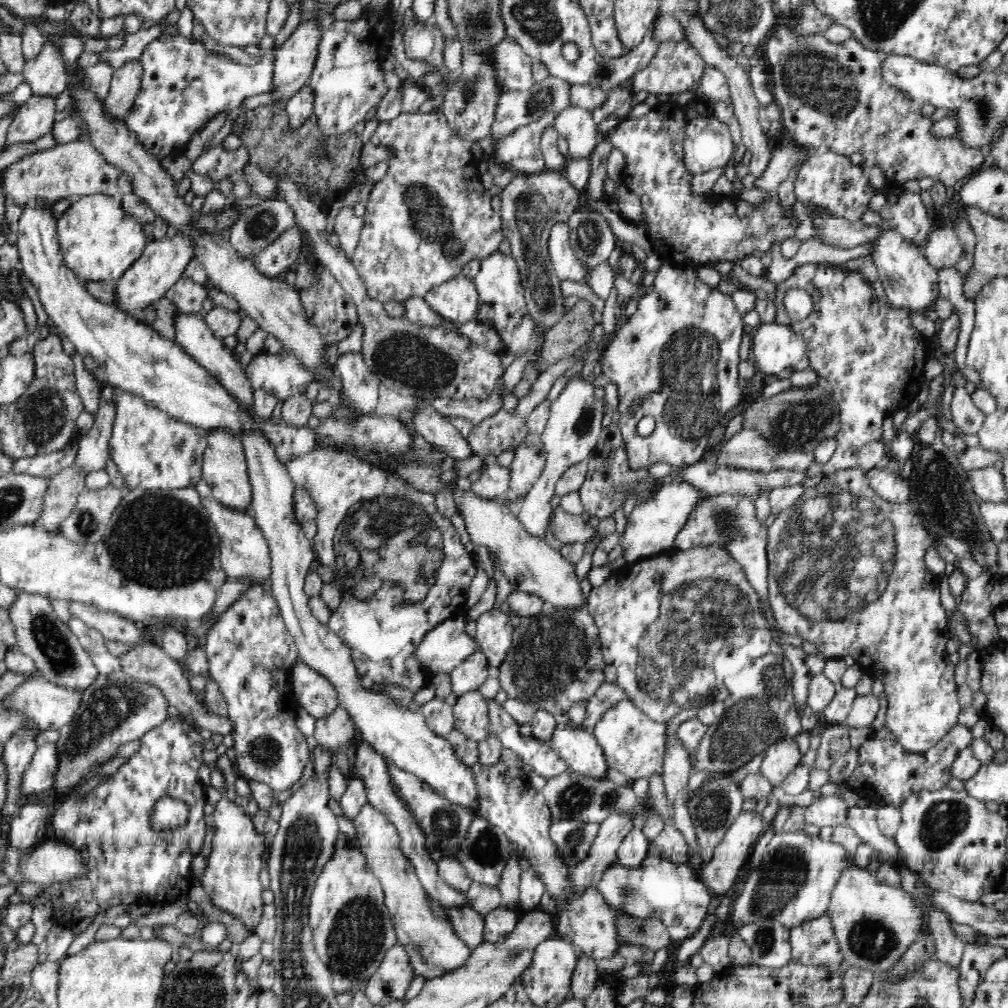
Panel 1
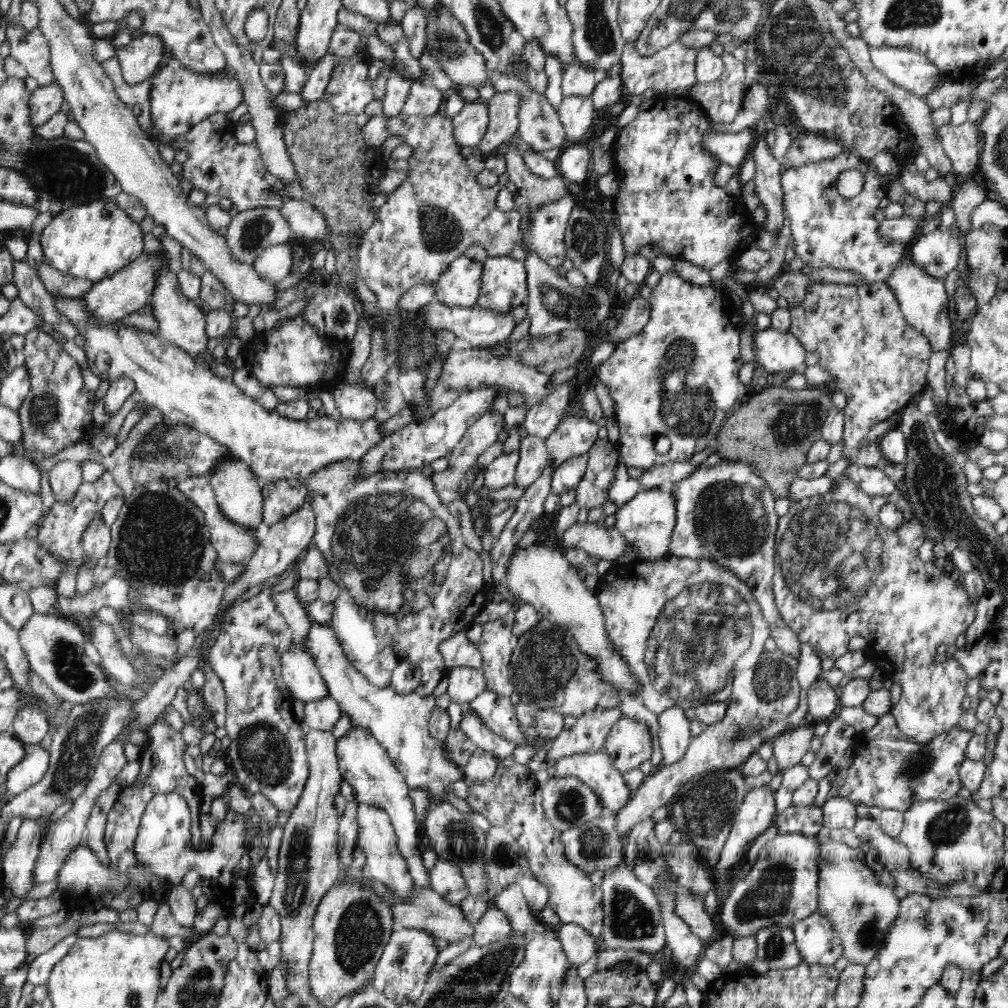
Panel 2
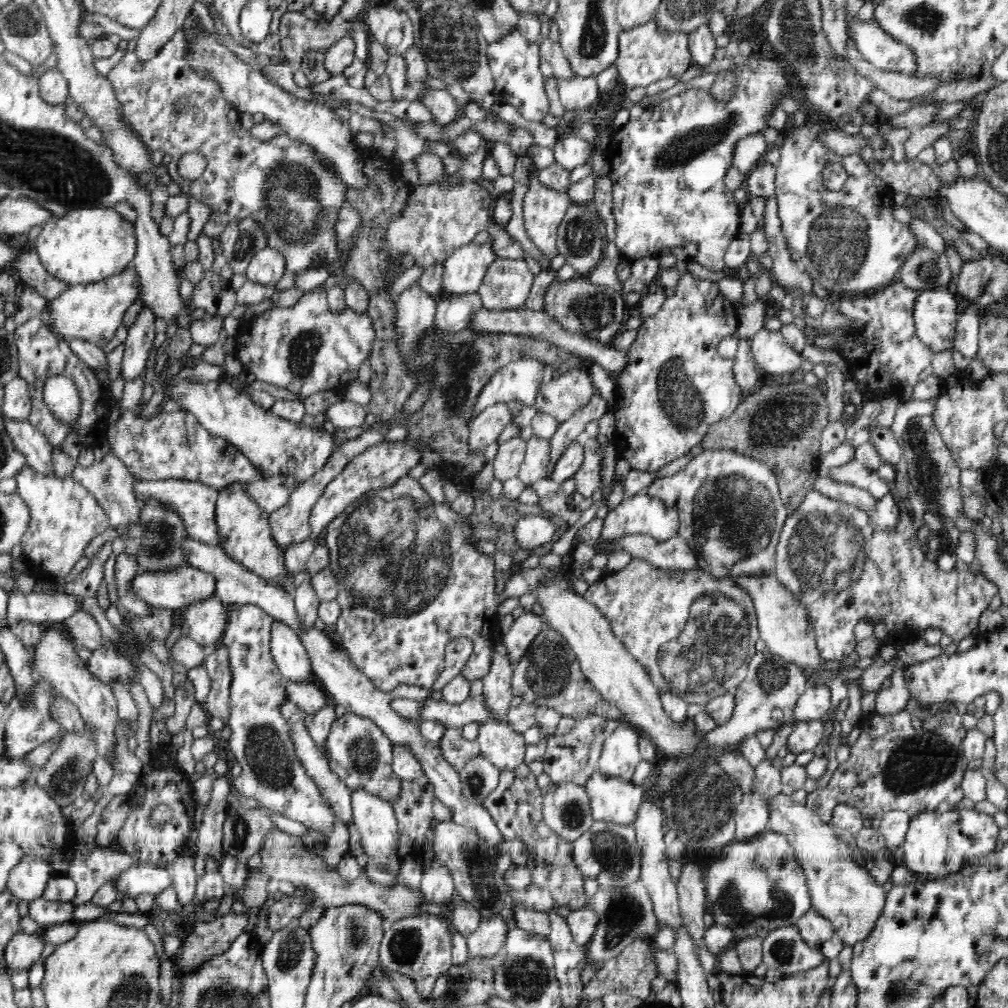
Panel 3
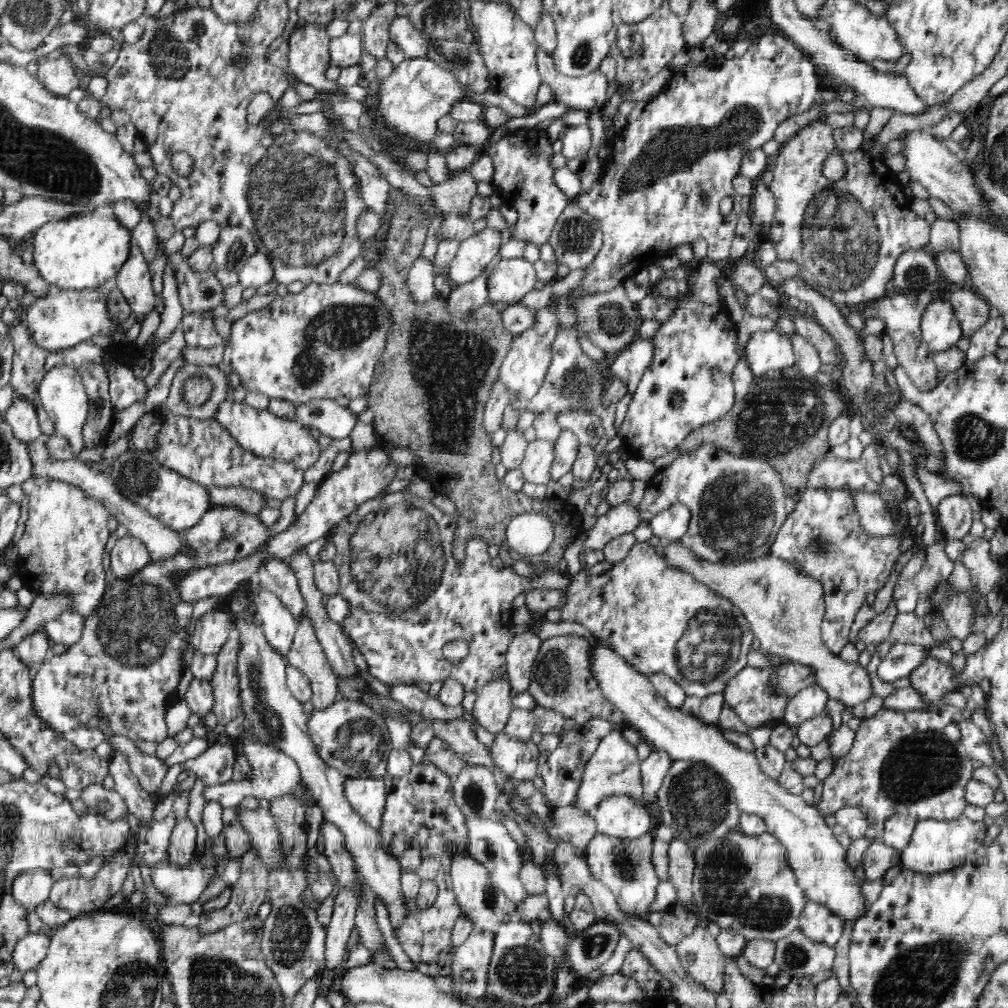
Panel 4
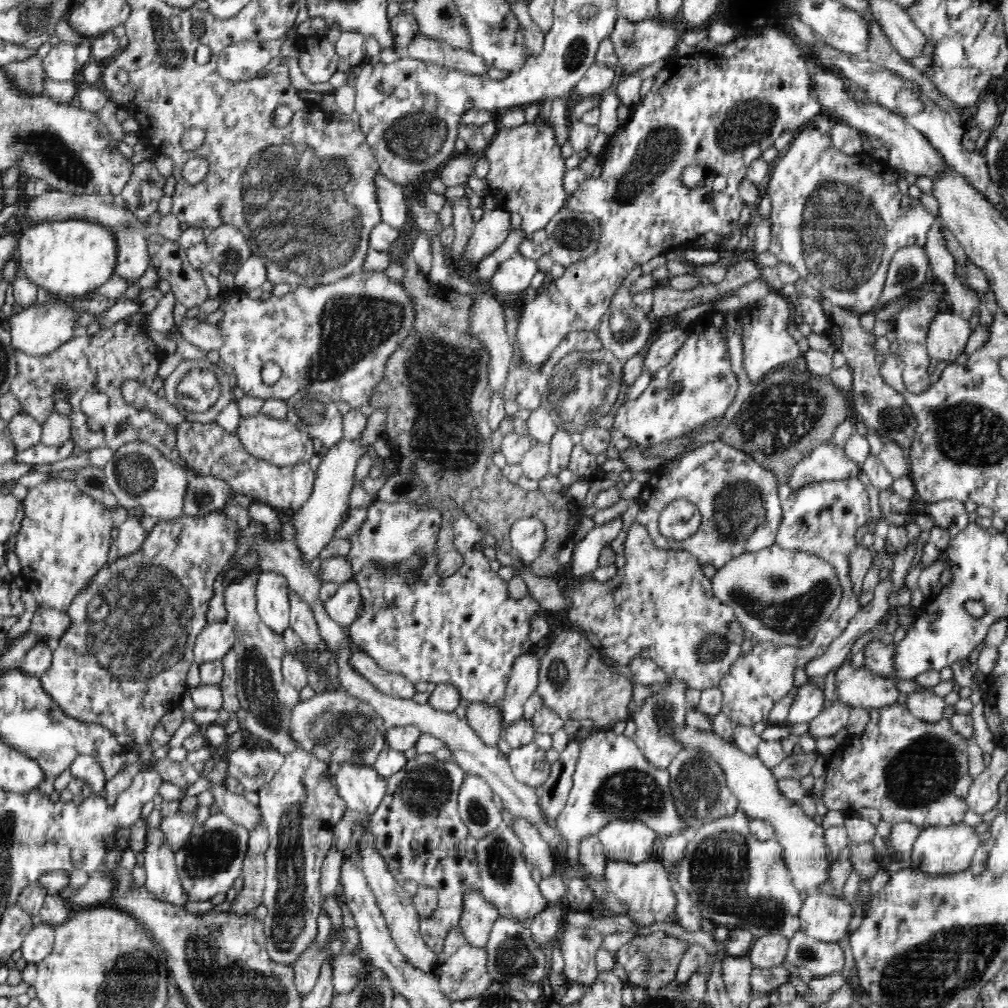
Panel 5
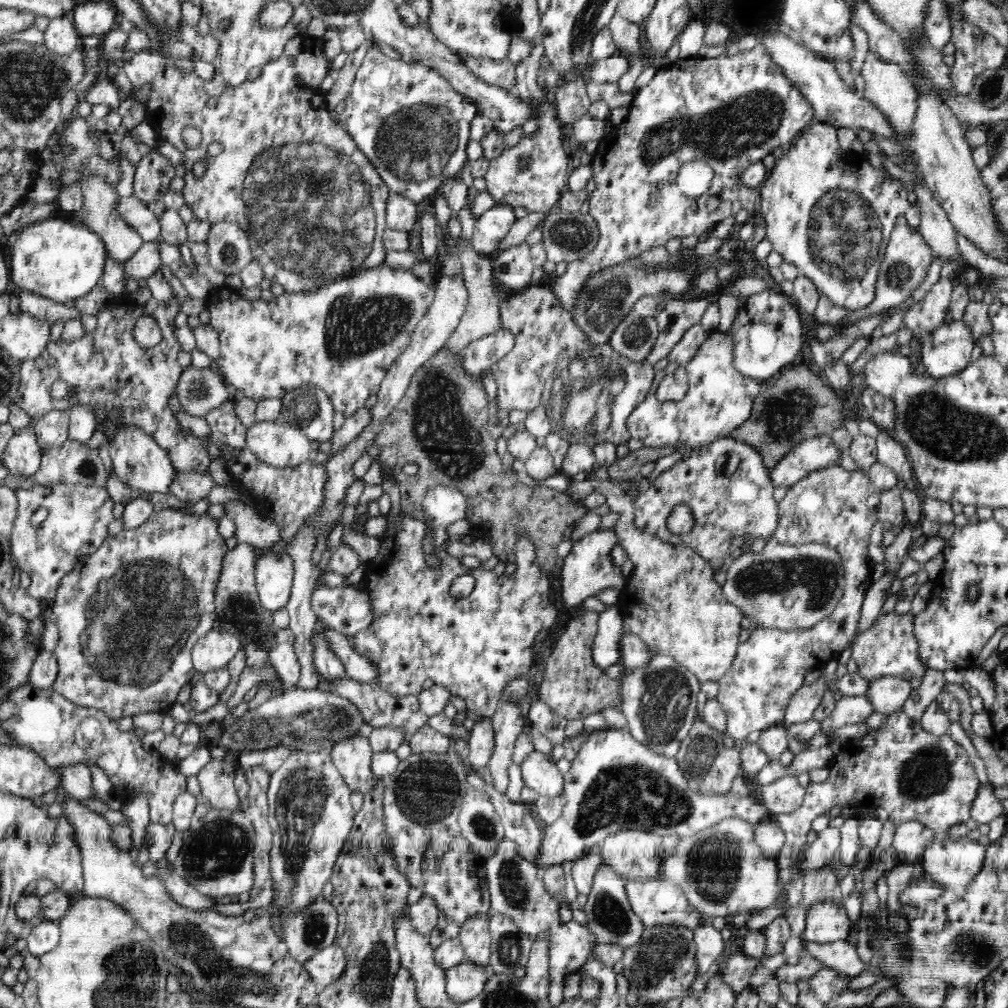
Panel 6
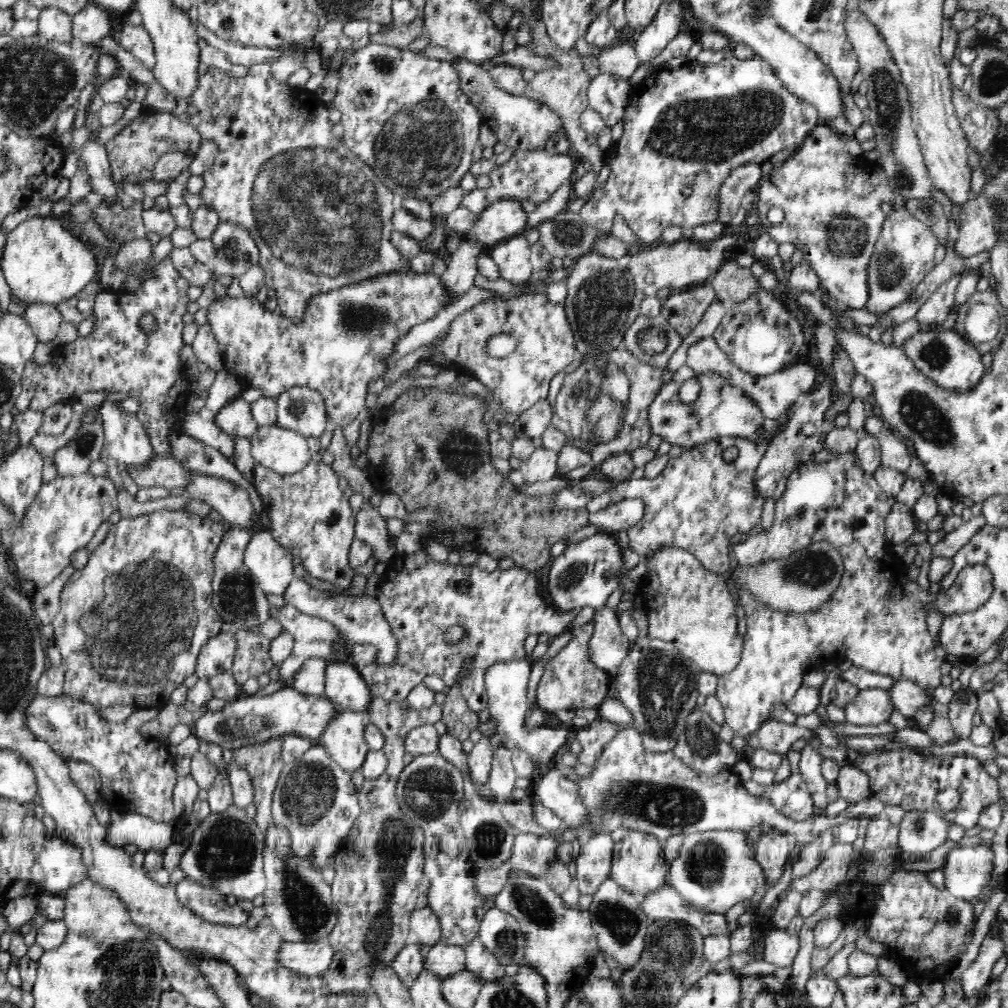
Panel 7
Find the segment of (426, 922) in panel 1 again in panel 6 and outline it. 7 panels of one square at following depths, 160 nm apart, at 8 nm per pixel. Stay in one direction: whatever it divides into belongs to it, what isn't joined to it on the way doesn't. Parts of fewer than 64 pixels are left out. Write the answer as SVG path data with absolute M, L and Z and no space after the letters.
M364 733L334 741L330 756L351 792L370 792L377 778L371 769L372 745Z

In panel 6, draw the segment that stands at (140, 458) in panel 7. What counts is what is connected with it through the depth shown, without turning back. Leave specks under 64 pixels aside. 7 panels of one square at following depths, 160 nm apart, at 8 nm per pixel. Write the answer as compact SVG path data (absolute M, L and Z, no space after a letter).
M133 424L119 425L115 436L108 440L108 449L110 449L110 458L114 468L114 476L124 482L128 488L138 490L140 494L166 494L170 492L170 484L174 480L174 472L177 470L172 465L172 459L168 457L166 451L142 429Z

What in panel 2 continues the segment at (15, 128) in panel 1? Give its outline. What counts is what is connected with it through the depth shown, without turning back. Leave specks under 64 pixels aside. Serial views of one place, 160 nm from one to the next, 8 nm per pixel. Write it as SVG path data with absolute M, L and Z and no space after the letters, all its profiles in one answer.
M58 82L34 90L30 96L30 111L33 114L34 126L40 127L48 122L61 110L64 101L64 92Z

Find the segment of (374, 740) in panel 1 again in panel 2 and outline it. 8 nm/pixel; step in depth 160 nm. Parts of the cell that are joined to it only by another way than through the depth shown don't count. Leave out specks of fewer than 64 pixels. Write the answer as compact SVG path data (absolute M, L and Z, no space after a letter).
M311 621L303 648L314 660L332 697L351 718L351 724L368 728L373 737L386 749L394 766L402 773L410 789L422 788L438 798L455 782L463 780L462 768L444 755L445 741L436 740L428 728L431 712L436 706L435 697L418 696L418 693L397 693L391 687L374 687L346 658L335 630L330 625Z

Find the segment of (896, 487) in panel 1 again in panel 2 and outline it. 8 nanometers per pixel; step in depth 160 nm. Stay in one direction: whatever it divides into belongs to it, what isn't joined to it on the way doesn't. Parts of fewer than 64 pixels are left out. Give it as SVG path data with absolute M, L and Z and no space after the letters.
M849 464L841 477L850 477L868 496L886 496L896 490L896 482L892 481L884 469Z

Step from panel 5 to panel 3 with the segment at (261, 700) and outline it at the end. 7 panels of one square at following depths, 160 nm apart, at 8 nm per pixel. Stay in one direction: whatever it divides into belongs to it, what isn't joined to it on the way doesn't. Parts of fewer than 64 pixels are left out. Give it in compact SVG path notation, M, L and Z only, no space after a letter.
M288 698L284 700L284 704L278 706L278 710L282 711L282 718L286 721L286 726L290 727L290 740L294 743L297 757L302 761L302 766L306 769L306 774L310 775L312 781L316 783L321 795L326 797L326 801L328 801L329 807L334 811L336 819L346 824L346 826L354 824L354 814L352 813L351 807L352 791L330 768L326 756L322 754L321 748L317 747L313 737L310 736L306 724L304 724L304 718L306 718L307 712L304 712L304 710Z

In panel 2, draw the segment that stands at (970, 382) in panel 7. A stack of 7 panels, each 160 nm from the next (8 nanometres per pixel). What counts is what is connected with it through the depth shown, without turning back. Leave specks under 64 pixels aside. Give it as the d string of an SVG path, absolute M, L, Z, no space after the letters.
M901 258L894 272L890 275L890 280L886 283L892 288L894 296L897 297L902 314L911 326L926 339L930 341L933 352L946 350L951 346L952 340L952 317L950 316L950 300L943 280L922 271L922 267L914 266L910 258Z

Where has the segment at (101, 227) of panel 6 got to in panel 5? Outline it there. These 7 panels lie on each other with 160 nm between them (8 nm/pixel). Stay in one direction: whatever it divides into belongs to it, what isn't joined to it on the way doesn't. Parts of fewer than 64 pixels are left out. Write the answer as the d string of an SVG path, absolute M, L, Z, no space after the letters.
M135 227L115 232L114 239L118 249L115 273L133 285L140 280L149 266L147 239L142 237L140 232L135 231Z

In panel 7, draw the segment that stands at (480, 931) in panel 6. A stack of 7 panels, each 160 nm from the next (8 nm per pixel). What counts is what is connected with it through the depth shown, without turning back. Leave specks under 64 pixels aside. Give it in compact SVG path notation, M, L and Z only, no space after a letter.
M476 935L463 947L465 950L465 969L476 975L482 985L489 980L496 980L504 976L504 966L488 951L484 943Z

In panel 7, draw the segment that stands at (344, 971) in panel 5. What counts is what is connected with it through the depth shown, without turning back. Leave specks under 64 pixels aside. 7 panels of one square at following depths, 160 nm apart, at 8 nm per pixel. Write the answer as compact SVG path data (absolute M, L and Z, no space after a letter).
M327 938L316 942L282 942L278 950L280 965L295 970L311 979L325 976L334 951Z

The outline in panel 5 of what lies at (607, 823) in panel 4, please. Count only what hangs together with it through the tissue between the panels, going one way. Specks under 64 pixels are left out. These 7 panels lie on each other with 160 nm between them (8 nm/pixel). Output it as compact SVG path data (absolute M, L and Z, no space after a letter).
M614 820L597 835L607 859L638 864L658 857L658 834L638 820Z

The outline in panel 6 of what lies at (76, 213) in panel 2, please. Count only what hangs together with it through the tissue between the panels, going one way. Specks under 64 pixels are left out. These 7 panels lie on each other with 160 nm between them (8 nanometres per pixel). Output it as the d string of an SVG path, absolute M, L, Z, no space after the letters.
M48 218L19 230L11 250L12 290L30 291L54 302L71 303L99 284L106 262L106 245L86 224Z

